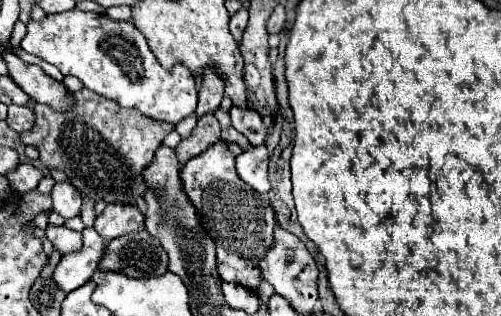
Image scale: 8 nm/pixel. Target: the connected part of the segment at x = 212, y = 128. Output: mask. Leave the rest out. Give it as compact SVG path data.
M204 114L202 118L198 118L196 128L192 130L192 134L188 138L184 138L178 146L176 146L176 156L182 162L188 162L190 158L194 158L196 154L204 152L210 144L214 144L216 140L220 140L220 124L216 120L216 116Z

